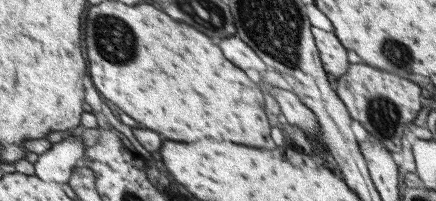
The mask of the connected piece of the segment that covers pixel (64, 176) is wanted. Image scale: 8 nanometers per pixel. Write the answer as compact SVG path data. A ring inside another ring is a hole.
M71 135L40 156L34 164L36 174L44 180L68 184L74 176L74 170L84 165L87 149L84 138Z

